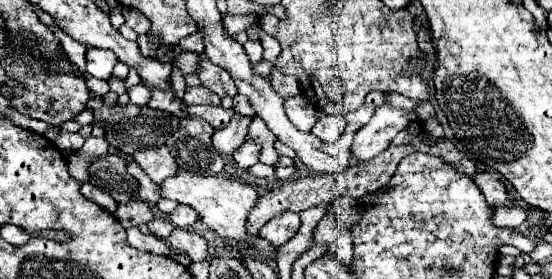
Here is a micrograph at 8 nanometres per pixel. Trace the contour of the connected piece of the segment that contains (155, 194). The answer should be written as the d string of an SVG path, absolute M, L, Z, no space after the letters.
M129 160L129 172L133 174L133 176L137 176L139 178L139 186L141 186L141 198L149 204L149 206L157 206L157 202L161 200L161 194L159 194L159 186L157 184L153 184L151 180L149 180L149 176L133 162L133 160Z

